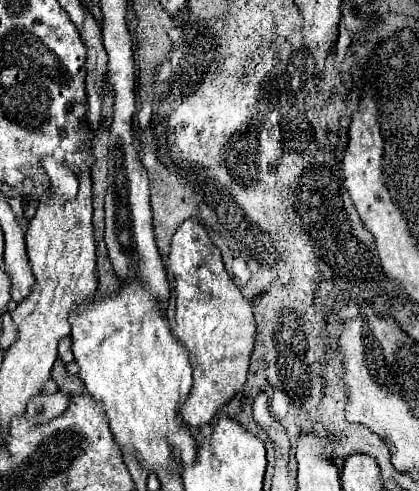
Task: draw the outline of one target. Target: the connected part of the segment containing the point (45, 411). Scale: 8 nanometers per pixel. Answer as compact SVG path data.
M58 391L54 395L40 395L40 397L34 397L30 403L28 403L28 409L26 409L26 415L34 421L52 421L54 417L58 417L60 413L64 413L64 409L68 407L68 395Z

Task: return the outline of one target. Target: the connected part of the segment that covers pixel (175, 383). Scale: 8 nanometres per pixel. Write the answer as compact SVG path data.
M128 281L128 285L122 285L120 293L118 295L112 295L112 297L104 297L102 301L90 301L88 305L80 305L74 313L72 313L72 351L74 351L74 363L78 365L80 369L80 379L84 381L90 397L100 405L100 409L104 411L104 417L108 421L108 427L112 431L112 437L114 441L118 443L118 449L122 451L122 455L126 453L134 453L136 459L140 459L144 463L144 467L150 471L150 473L158 473L158 471L170 471L170 473L182 473L184 467L192 465L196 461L196 441L194 437L190 435L190 429L188 425L184 423L182 419L182 403L186 401L188 397L188 391L192 387L192 367L190 367L190 361L188 361L188 351L184 349L184 345L180 345L172 333L170 333L170 327L168 327L168 319L162 315L160 309L156 309L156 301L152 301L152 297L148 297L148 291L146 289L140 289L140 285L136 285L136 281Z

